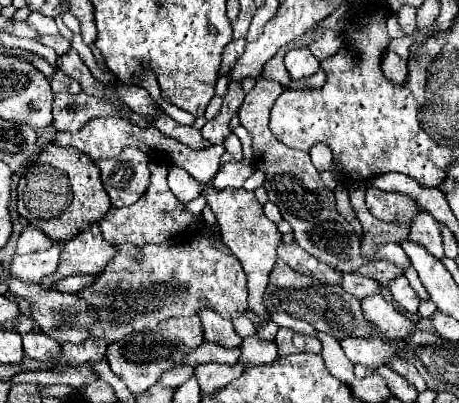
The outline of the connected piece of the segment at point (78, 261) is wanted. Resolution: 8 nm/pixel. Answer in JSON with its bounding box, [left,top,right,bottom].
[41,225,113,289]

